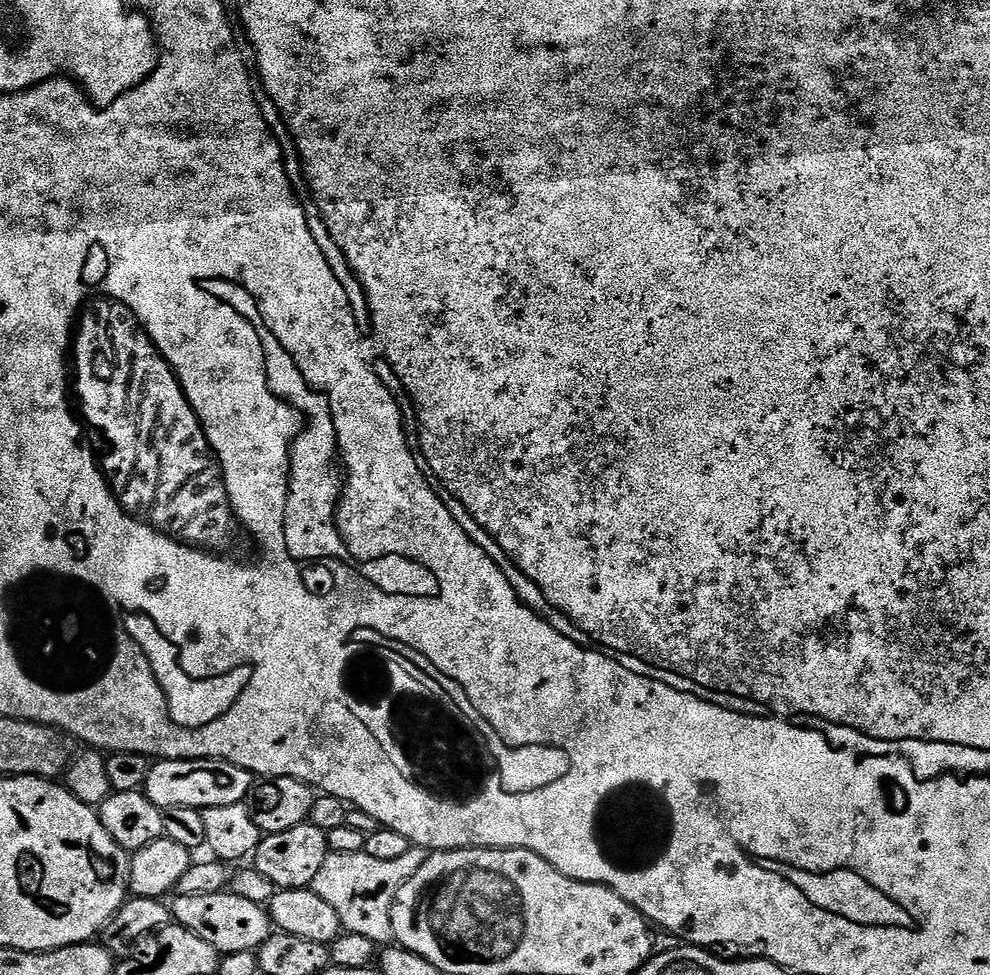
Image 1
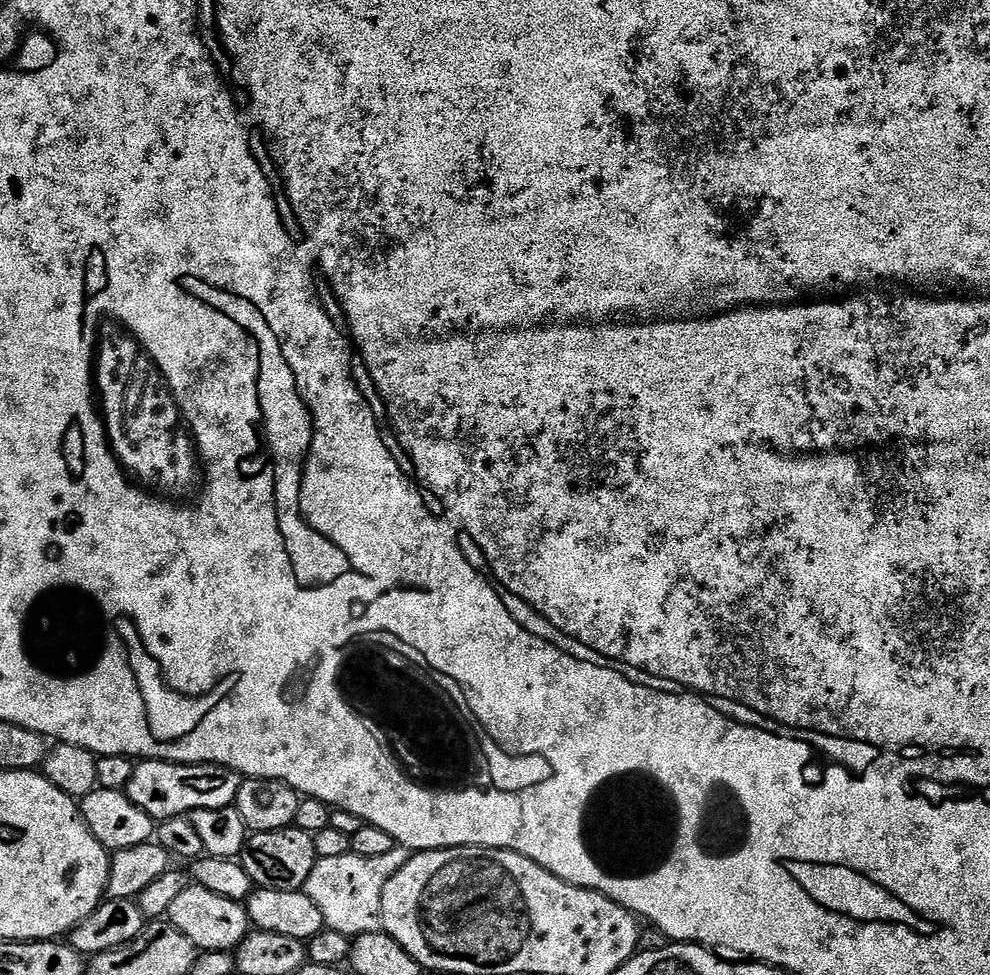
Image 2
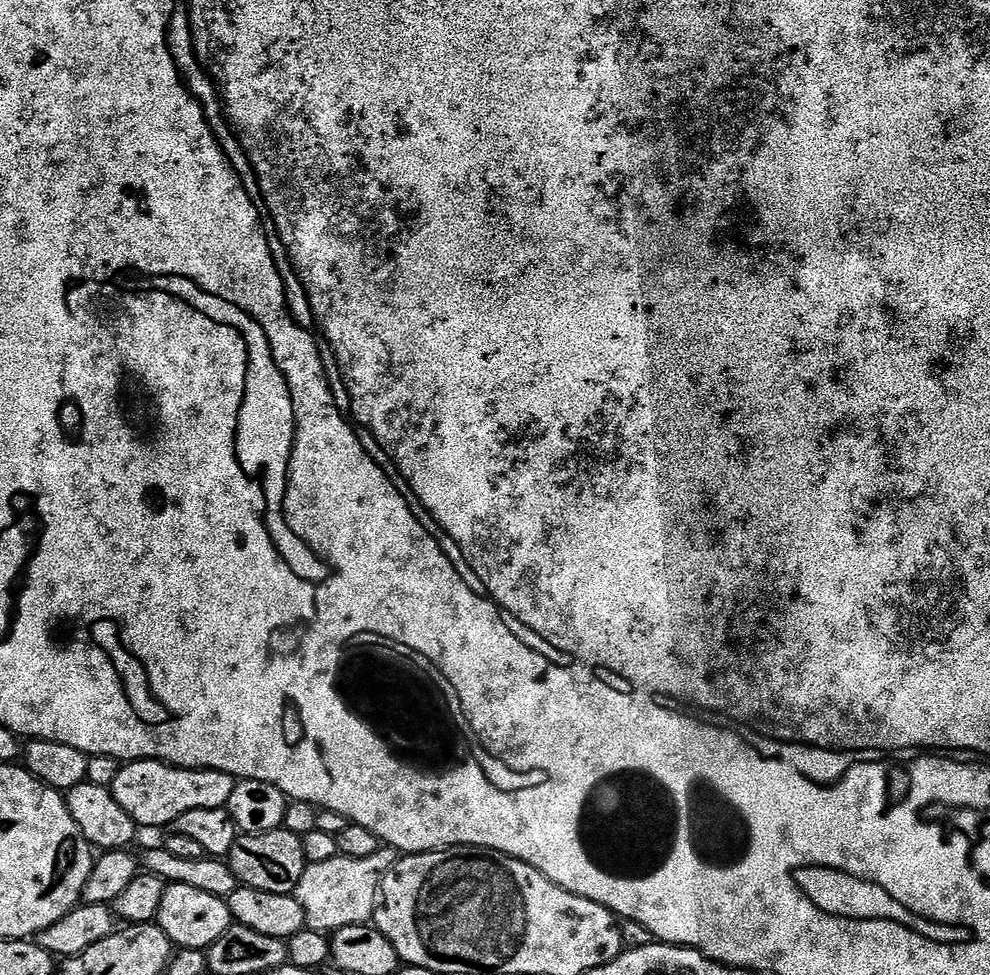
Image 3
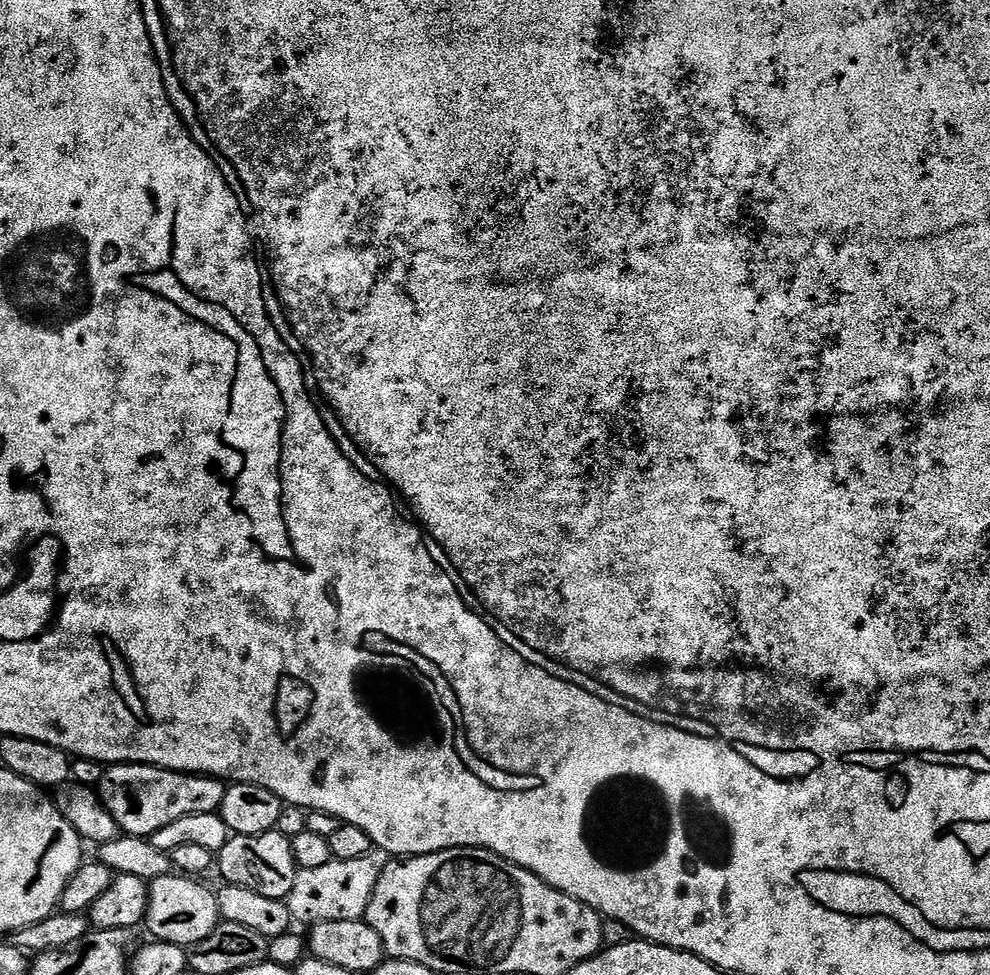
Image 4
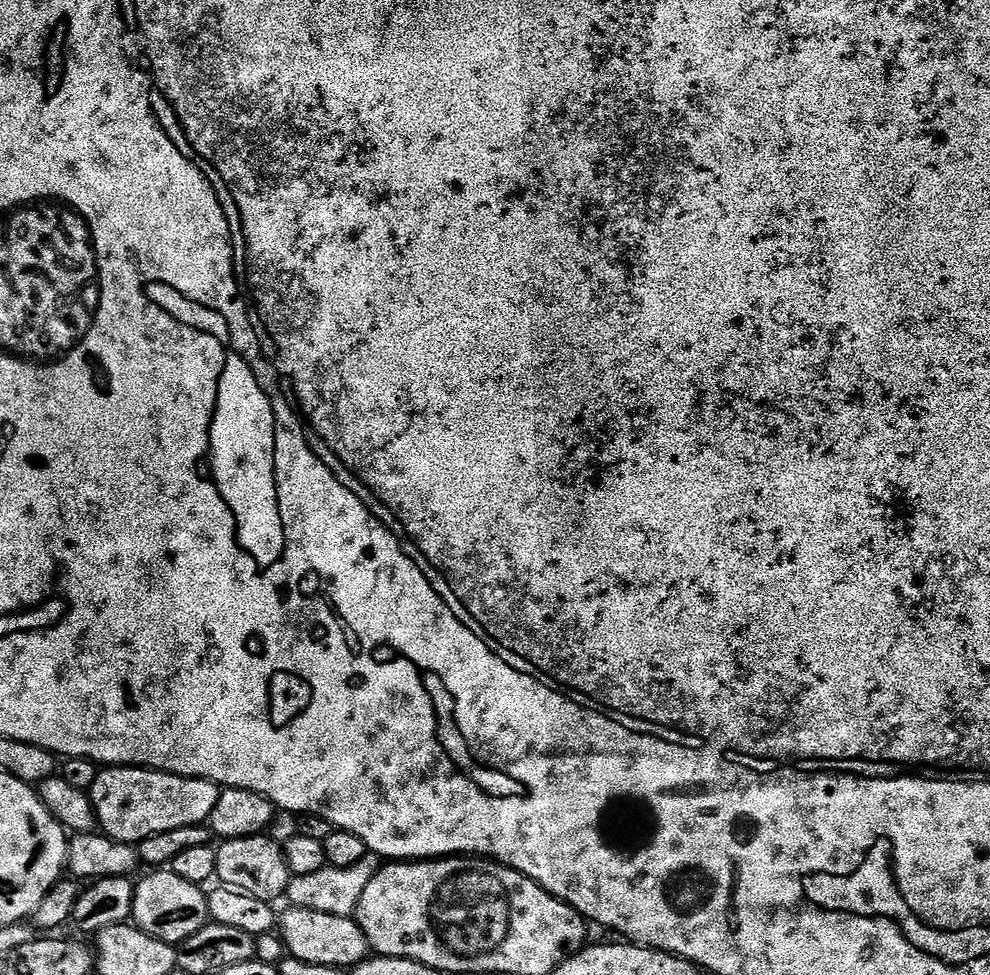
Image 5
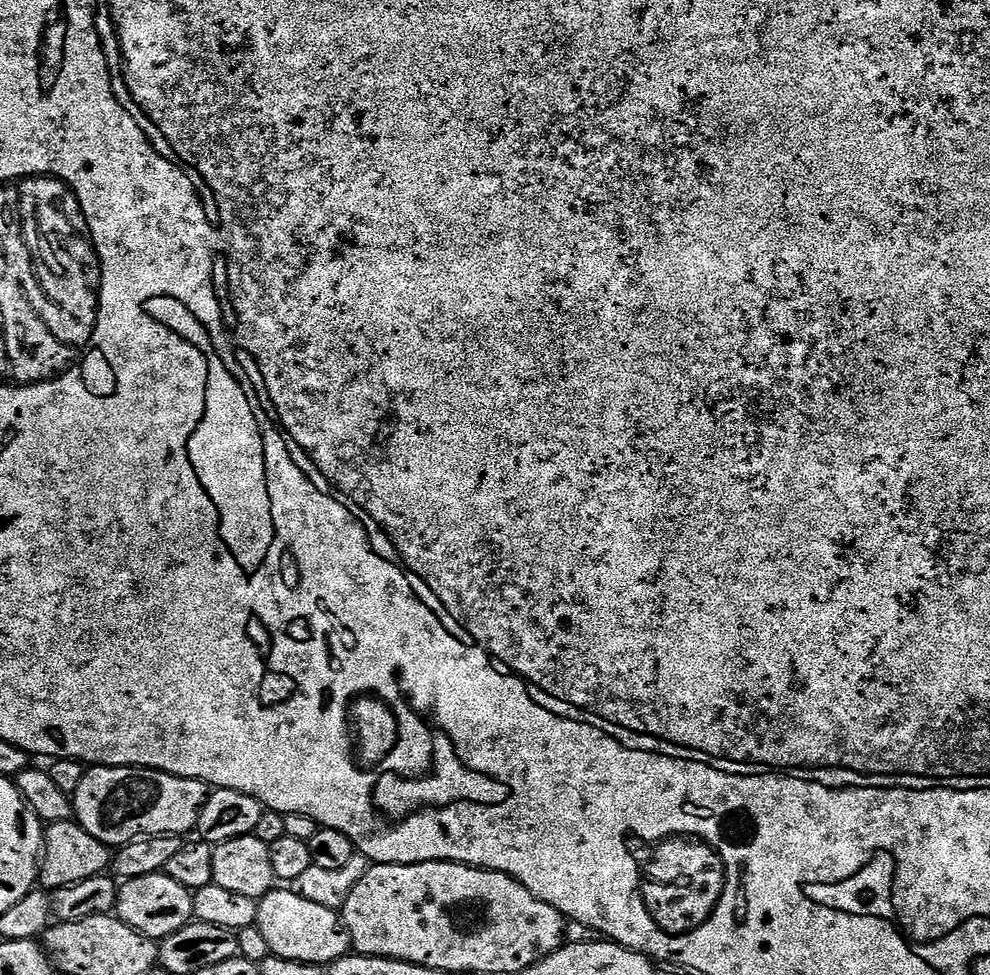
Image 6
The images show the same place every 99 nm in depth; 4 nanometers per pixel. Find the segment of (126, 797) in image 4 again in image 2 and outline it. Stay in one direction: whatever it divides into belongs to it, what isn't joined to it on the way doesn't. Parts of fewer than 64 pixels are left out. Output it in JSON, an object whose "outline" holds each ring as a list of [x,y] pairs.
{"outline":[[[141,759],[127,786],[128,797],[134,806],[146,810],[159,822],[175,816],[188,816],[194,810],[231,808],[238,798],[242,783],[240,773],[217,764],[173,764],[171,760]]]}

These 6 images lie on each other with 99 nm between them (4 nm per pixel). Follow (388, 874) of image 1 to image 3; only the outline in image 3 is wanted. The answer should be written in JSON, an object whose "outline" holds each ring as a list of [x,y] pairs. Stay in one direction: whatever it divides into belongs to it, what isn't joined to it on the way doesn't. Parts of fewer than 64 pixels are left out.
{"outline":[[[382,846],[370,858],[335,856],[330,862],[309,864],[295,890],[296,901],[306,914],[306,925],[325,934],[335,934],[340,928],[369,923],[375,917],[384,875],[395,866],[398,853],[395,848]]]}

